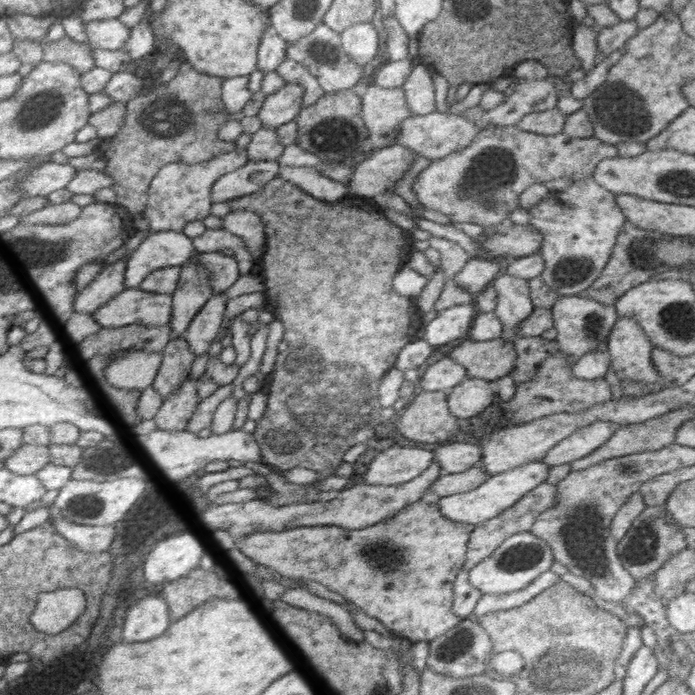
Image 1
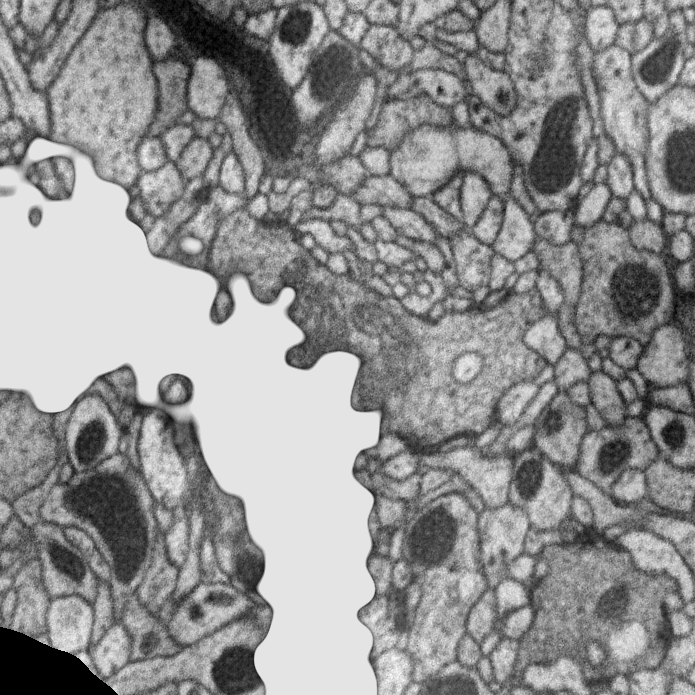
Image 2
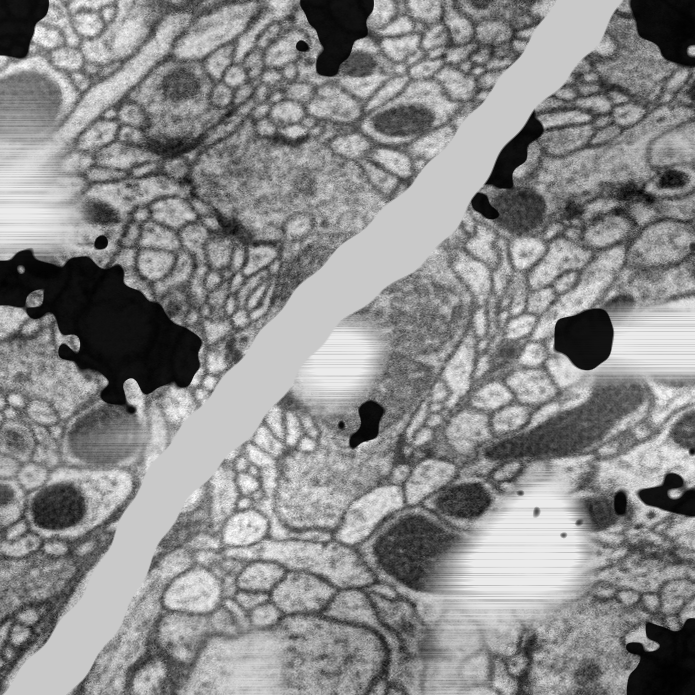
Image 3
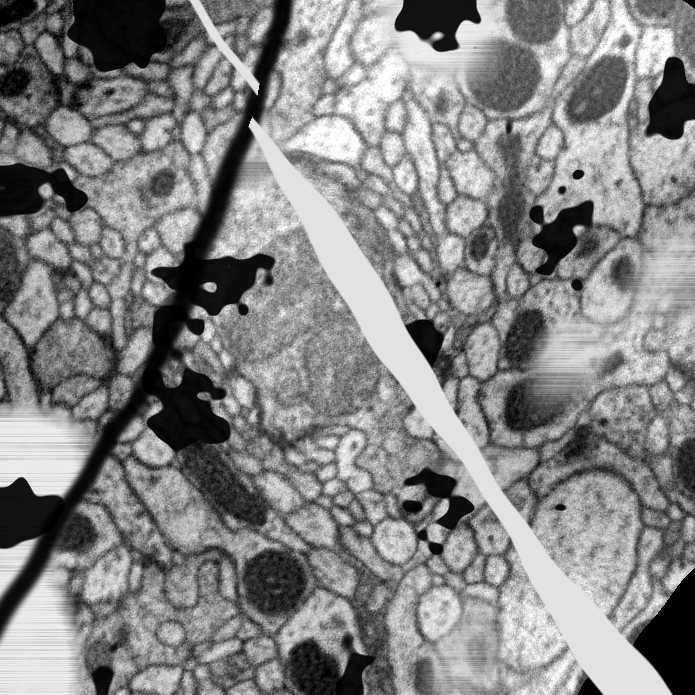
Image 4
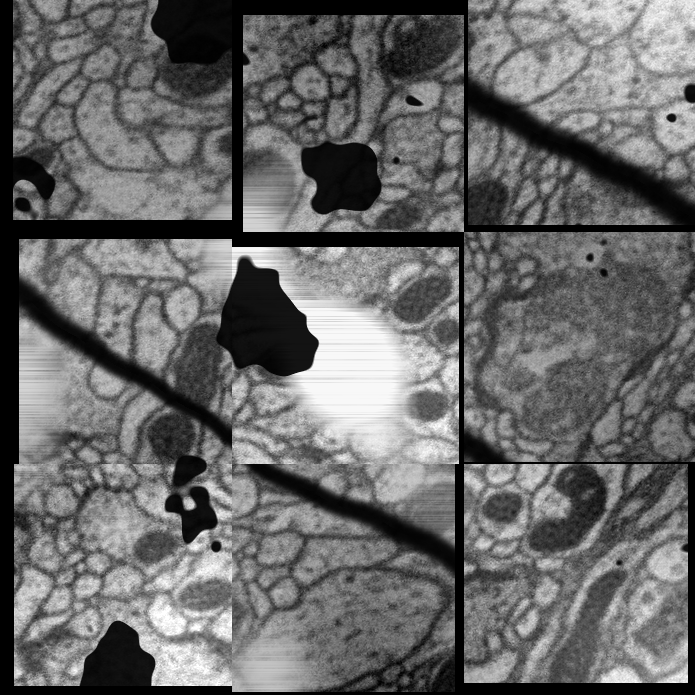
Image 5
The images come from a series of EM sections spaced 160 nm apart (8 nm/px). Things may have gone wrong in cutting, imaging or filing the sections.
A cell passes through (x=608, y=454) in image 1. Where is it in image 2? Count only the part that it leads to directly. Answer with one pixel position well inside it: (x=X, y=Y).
(x=157, y=586)

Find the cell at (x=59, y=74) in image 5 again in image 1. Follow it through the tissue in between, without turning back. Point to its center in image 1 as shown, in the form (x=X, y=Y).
(x=580, y=225)

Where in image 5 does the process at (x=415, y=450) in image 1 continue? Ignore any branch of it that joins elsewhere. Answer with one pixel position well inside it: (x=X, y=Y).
(x=403, y=477)

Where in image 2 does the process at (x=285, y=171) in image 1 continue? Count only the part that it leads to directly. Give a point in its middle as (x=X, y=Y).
(x=513, y=402)

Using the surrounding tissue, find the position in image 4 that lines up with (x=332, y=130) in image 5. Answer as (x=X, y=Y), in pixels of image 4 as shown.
(x=2, y=404)

